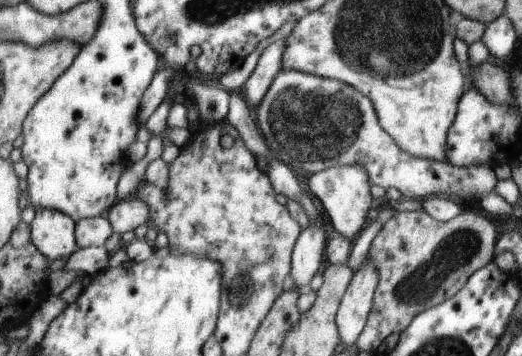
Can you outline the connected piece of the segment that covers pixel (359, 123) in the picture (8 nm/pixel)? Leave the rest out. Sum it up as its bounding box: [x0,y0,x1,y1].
[255,68,498,205]

